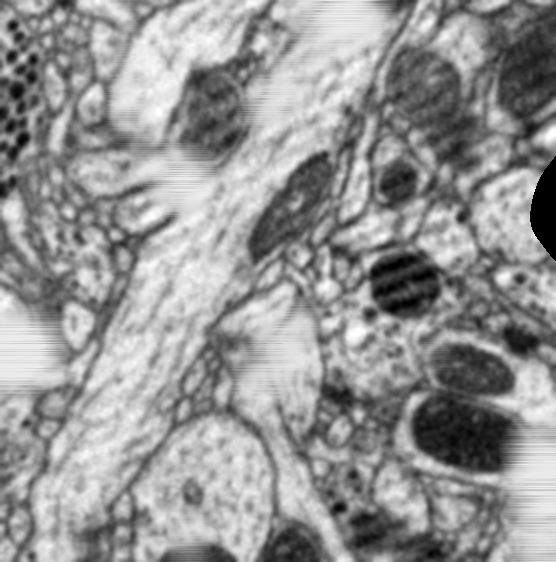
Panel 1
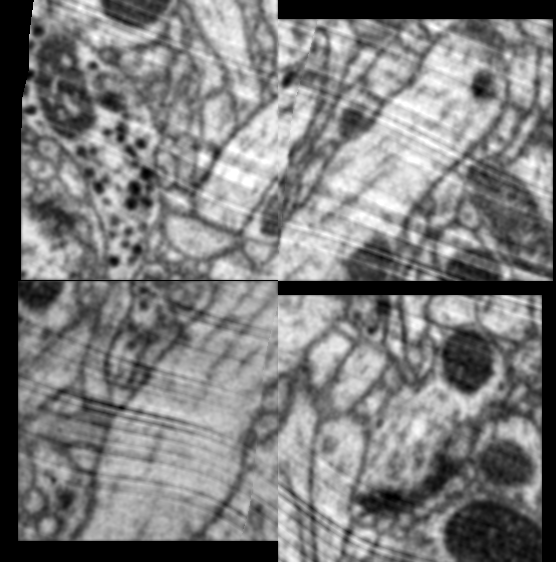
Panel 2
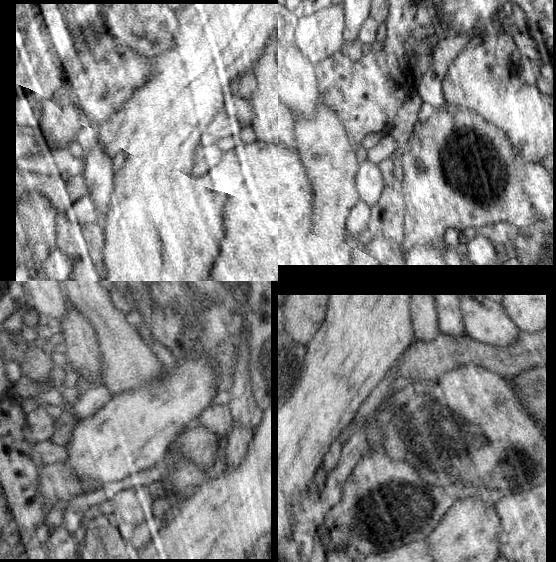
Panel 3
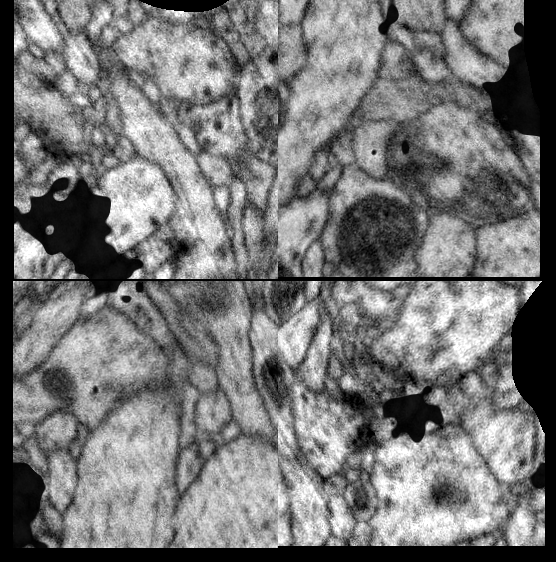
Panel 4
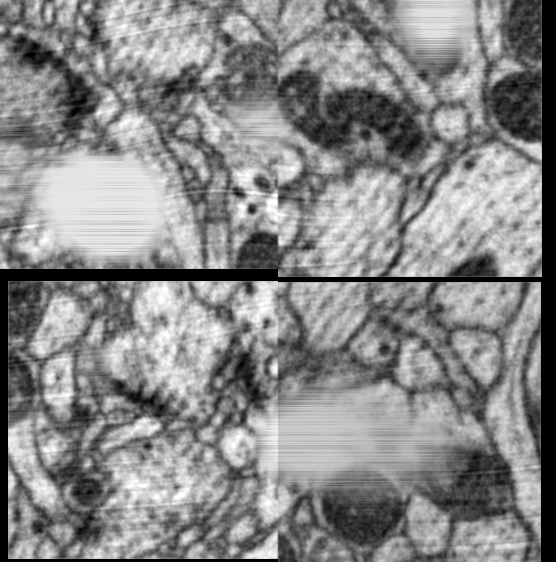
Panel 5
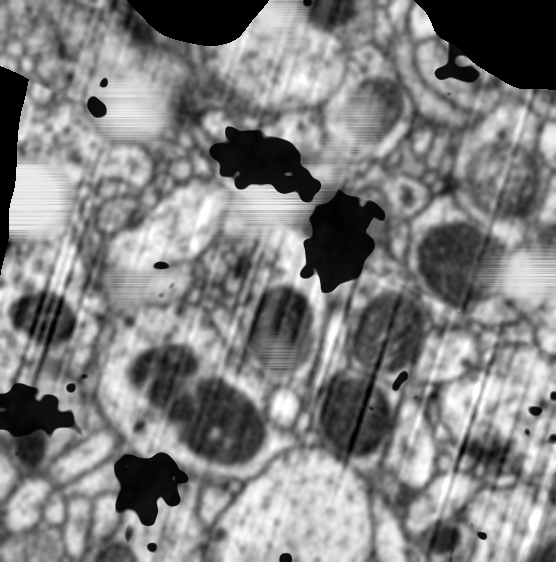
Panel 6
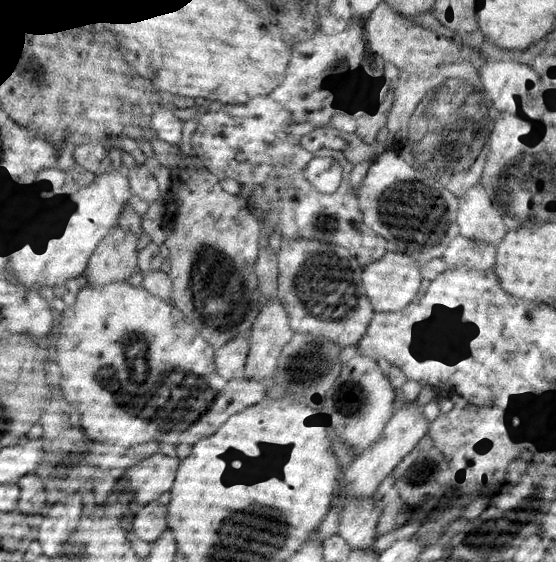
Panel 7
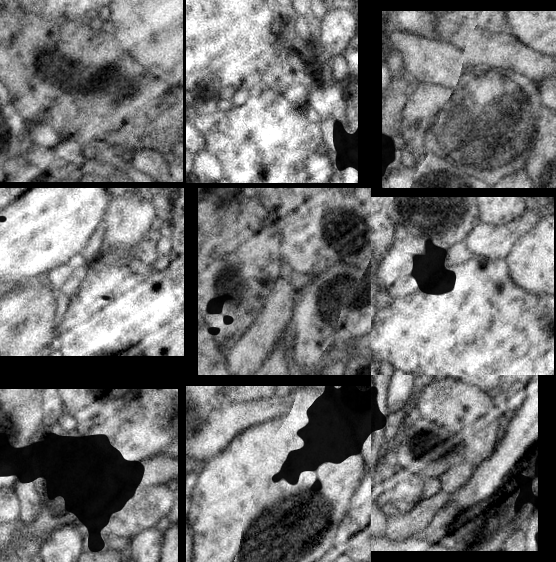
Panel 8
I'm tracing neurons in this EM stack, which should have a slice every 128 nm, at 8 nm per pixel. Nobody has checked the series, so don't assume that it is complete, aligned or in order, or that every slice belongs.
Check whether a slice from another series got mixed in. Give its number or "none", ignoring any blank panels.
none

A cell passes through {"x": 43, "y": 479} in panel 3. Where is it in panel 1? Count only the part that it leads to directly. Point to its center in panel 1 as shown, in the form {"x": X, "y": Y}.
{"x": 113, "y": 174}

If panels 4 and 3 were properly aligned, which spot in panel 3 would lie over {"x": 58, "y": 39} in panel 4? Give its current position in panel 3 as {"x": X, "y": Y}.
{"x": 49, "y": 291}

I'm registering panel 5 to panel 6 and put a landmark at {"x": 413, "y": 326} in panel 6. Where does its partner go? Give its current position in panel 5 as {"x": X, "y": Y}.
{"x": 35, "y": 288}

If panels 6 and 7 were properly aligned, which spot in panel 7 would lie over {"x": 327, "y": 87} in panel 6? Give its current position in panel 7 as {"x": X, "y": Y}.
{"x": 267, "y": 73}

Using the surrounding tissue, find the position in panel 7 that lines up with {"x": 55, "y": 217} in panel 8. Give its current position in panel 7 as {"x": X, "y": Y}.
{"x": 57, "y": 244}

